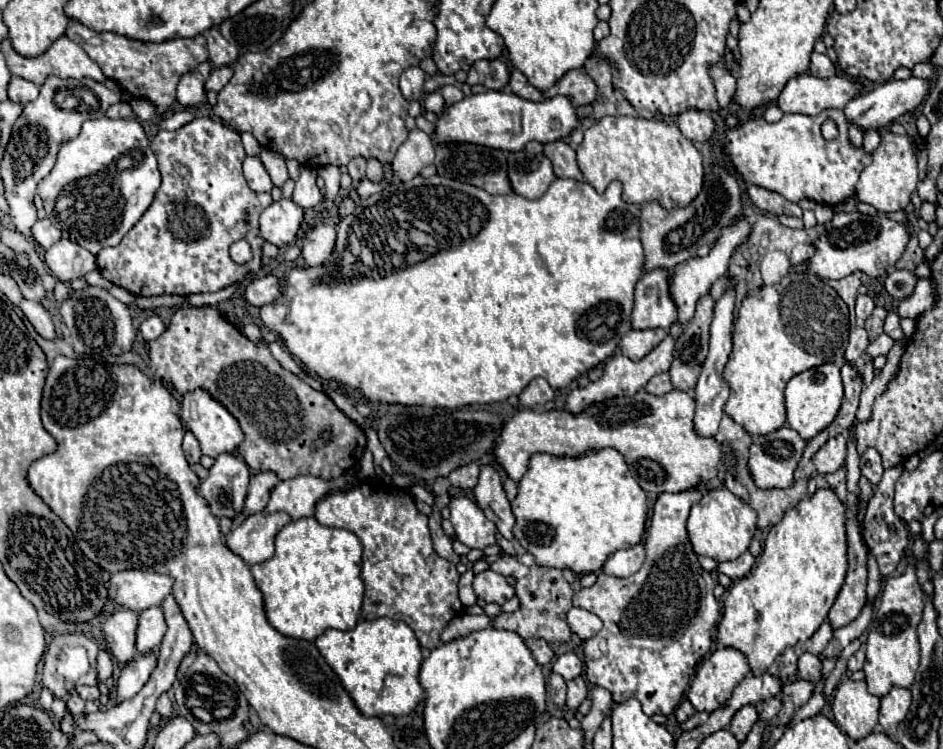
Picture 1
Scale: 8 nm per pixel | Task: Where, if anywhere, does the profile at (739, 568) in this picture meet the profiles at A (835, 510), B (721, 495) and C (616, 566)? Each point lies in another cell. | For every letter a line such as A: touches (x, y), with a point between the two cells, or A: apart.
A: touches (747, 573)
B: touches (733, 559)
C: apart

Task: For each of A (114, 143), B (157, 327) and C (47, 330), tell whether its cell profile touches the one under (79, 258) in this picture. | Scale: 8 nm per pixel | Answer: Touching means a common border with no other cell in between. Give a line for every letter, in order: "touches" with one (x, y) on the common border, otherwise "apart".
A: touches (79, 245)
B: apart
C: apart

